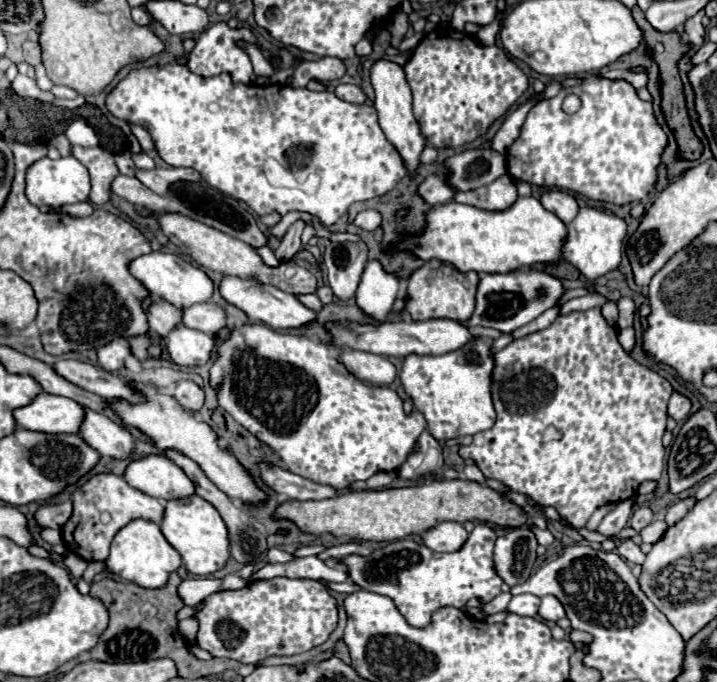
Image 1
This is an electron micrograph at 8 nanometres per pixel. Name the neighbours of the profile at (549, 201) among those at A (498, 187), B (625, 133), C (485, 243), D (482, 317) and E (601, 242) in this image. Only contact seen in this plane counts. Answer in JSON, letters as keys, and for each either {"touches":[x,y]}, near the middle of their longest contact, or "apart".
{"A":"apart","B":{"touches":[560,189]},"C":{"touches":[550,211]},"D":"apart","E":{"touches":[574,216]}}

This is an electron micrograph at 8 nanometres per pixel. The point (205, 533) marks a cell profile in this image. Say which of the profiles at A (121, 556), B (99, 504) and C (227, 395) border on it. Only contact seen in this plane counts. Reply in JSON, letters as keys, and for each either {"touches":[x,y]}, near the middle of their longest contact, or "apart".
{"A":{"touches":[170,544]},"B":{"touches":[163,512]},"C":"apart"}

